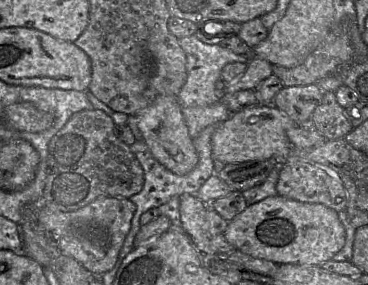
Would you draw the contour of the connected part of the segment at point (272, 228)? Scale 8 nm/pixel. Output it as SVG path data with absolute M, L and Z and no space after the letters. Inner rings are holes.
M278 195L248 205L228 222L223 235L236 250L251 257L277 265L300 266L318 266L332 260L346 240L337 211L321 203L306 203Z

